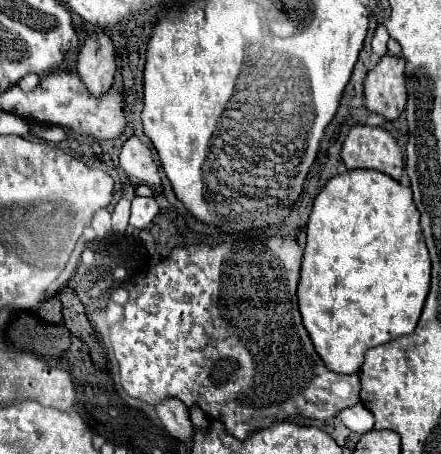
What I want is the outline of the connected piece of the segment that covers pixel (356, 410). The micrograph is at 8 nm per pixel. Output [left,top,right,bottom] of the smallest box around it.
[339,403,373,433]

